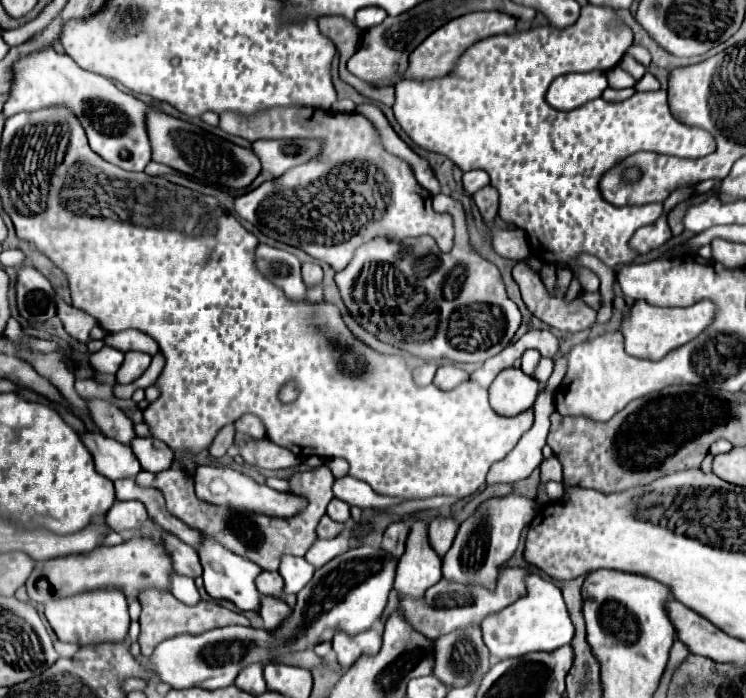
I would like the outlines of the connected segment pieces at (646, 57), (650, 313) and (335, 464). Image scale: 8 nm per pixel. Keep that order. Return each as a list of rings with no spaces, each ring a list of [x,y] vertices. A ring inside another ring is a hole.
[[[631,46],[627,52],[629,52],[633,58],[637,58],[637,62],[641,62],[643,66],[649,66],[651,54],[649,54],[649,50],[647,50],[645,46]]]
[[[639,300],[631,306],[631,314],[623,318],[623,324],[621,324],[621,332],[625,336],[625,350],[627,354],[639,356],[639,358],[661,360],[671,350],[703,334],[713,324],[715,318],[717,318],[717,306],[709,300],[701,300],[687,308],[659,308]]]
[[[331,458],[331,460],[327,462],[327,466],[329,466],[329,470],[333,472],[333,476],[335,476],[335,478],[345,476],[345,474],[347,474],[347,470],[349,470],[349,464],[347,464],[343,458]]]

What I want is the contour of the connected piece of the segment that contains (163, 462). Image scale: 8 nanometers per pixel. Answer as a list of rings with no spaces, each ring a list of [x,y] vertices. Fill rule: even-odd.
[[[135,438],[135,442],[131,442],[133,454],[137,456],[137,460],[141,462],[141,468],[147,472],[163,472],[167,468],[173,466],[173,452],[171,448],[155,438]]]

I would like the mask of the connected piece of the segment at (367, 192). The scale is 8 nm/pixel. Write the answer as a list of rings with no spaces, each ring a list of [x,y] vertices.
[[[279,108],[267,110],[267,114],[259,114],[259,118],[221,114],[219,128],[243,138],[325,140],[319,158],[235,198],[235,212],[257,226],[265,236],[297,246],[335,270],[343,270],[353,258],[353,252],[375,236],[409,238],[429,234],[437,240],[442,252],[452,249],[451,216],[431,208],[431,194],[419,186],[411,168],[401,158],[383,150],[377,130],[361,114],[325,114],[317,108]]]

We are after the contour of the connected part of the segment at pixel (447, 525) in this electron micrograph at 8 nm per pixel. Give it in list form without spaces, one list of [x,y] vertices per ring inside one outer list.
[[[435,518],[429,524],[429,544],[439,554],[439,558],[443,558],[451,548],[457,528],[459,524],[455,524],[453,518]]]

